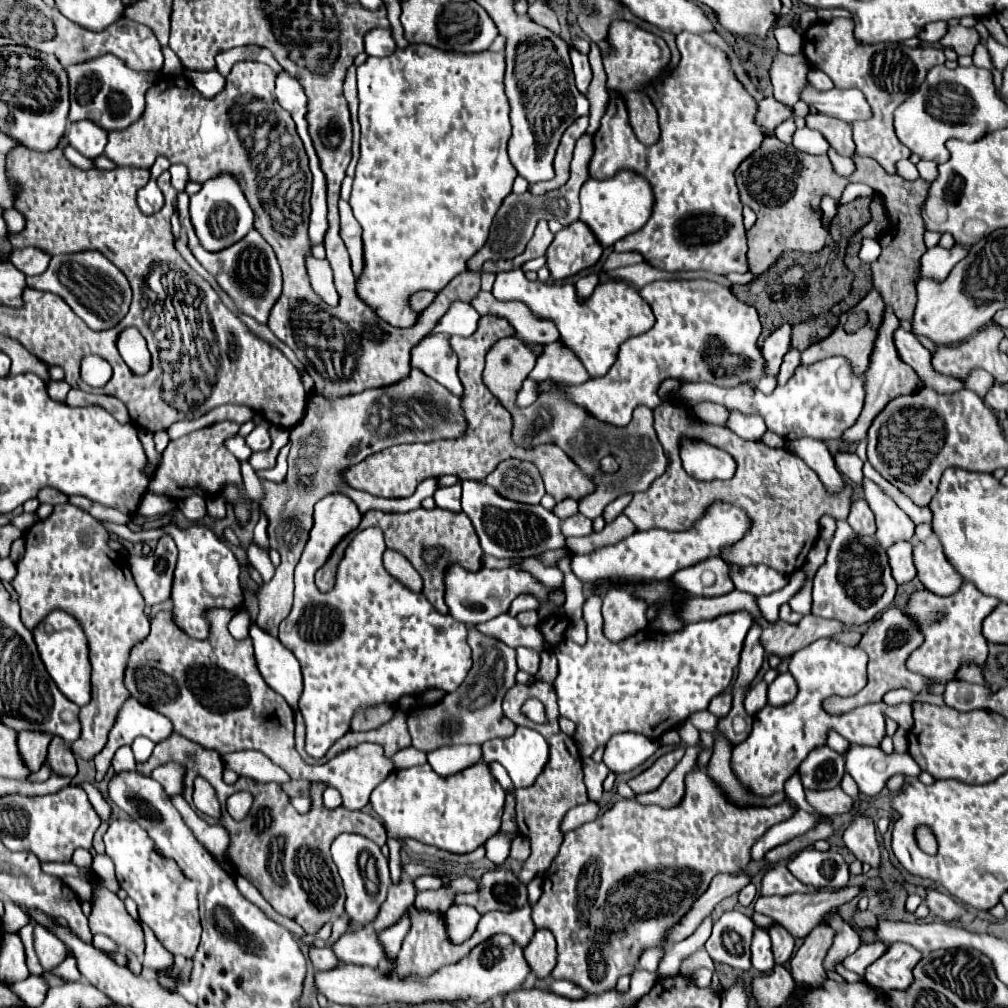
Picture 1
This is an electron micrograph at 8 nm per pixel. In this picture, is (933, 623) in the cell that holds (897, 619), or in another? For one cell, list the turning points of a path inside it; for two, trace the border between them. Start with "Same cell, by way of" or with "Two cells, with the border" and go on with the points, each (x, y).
Two cells, with the border (904, 607), (908, 616), (921, 624), (925, 636), (923, 644), (910, 654), (906, 666), (912, 672), (917, 672), (919, 675), (926, 676), (927, 678)

